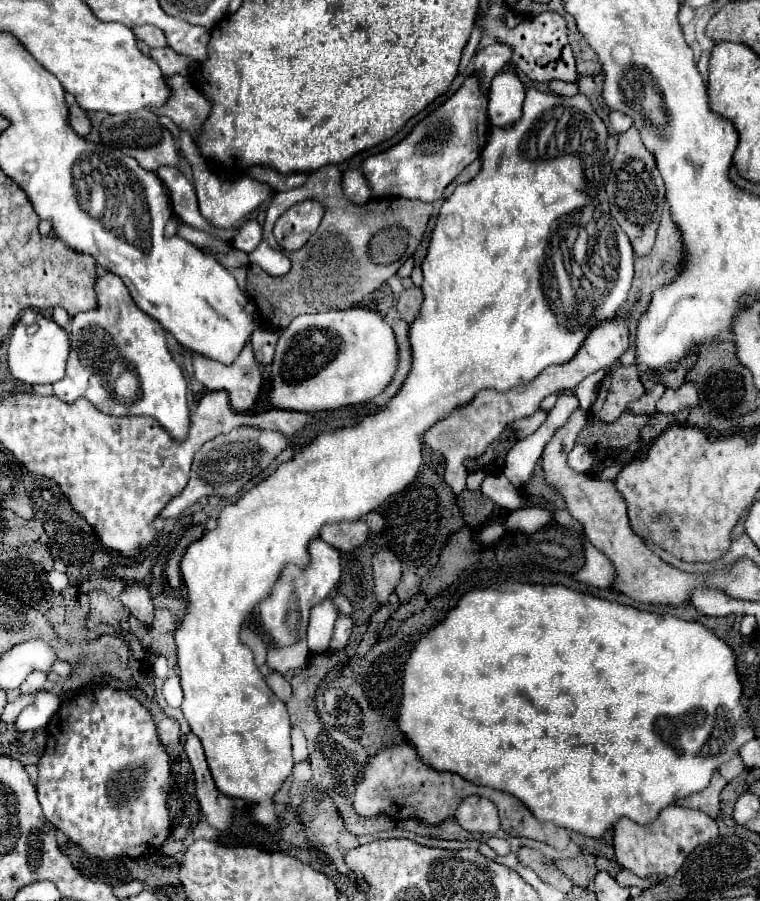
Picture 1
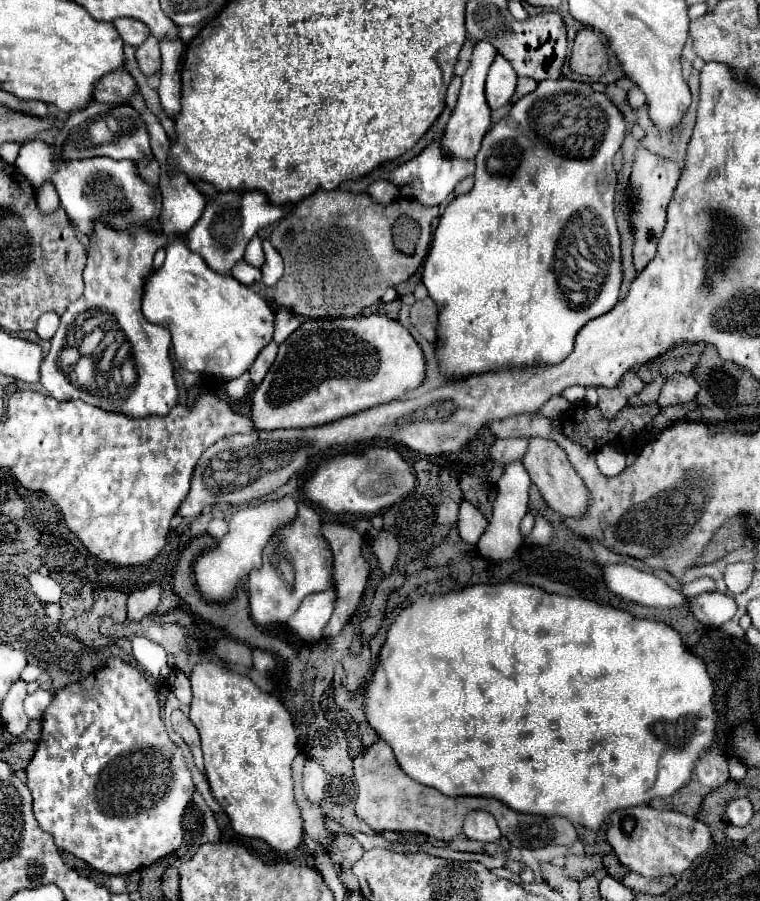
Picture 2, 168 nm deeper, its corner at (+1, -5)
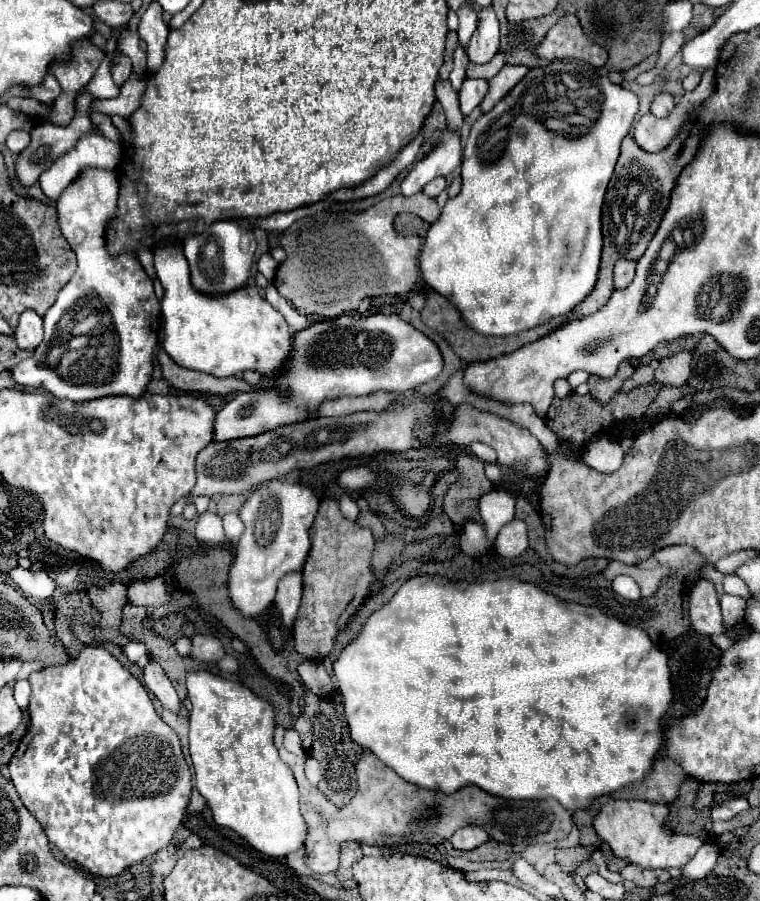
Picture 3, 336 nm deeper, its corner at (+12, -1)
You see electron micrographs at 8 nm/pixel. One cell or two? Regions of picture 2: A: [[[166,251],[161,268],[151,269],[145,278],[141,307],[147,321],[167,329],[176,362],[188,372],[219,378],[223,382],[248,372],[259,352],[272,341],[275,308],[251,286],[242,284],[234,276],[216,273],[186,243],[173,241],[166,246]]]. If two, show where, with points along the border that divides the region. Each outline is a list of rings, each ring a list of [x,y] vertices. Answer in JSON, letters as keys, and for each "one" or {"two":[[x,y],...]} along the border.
{"A":"one"}

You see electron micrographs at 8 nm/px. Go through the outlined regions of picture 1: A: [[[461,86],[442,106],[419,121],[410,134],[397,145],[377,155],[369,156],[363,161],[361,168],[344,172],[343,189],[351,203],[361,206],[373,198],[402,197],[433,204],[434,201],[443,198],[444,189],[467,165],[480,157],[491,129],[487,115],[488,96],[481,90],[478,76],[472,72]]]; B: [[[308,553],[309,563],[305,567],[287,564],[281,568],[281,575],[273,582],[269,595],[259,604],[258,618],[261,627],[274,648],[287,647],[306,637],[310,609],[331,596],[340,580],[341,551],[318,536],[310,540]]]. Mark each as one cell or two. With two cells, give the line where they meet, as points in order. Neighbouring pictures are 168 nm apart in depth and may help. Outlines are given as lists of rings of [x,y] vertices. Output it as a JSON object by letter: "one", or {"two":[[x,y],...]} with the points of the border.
{"A":{"two":[[361,168],[360,170],[370,186],[373,197]]},"B":"one"}

